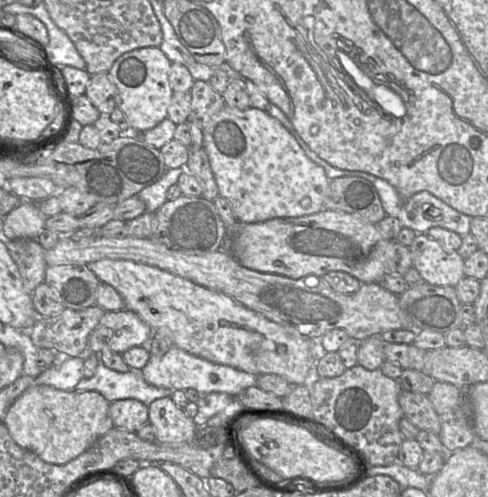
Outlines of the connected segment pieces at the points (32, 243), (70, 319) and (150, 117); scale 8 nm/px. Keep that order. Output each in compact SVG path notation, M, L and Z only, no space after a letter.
M11 239L5 243L17 264L24 287L28 293L44 282L46 264L43 249L37 239Z
M97 305L84 310L65 308L55 316L37 316L29 335L38 348L52 349L57 354L84 357L88 338L105 311Z
M144 47L132 50L120 56L108 72L110 81L115 86L115 103L123 114L132 133L143 133L157 126L167 117L173 91L169 83L170 60L159 47Z

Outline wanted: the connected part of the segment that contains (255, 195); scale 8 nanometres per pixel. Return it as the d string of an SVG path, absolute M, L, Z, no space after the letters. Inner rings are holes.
M225 105L205 125L203 149L208 156L219 196L231 204L239 223L249 224L274 218L302 217L324 210L324 198L330 182L324 169L306 156L295 138L279 120L266 112L253 107L238 110Z

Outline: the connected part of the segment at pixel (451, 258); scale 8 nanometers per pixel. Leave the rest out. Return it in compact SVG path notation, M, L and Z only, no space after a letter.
M417 233L409 250L413 267L426 283L455 287L465 277L465 259L457 251L447 250L426 233Z

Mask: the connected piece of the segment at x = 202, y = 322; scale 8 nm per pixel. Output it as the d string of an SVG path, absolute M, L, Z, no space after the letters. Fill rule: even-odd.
M102 259L88 264L101 282L111 285L125 301L125 309L135 312L147 323L154 334L167 335L174 346L210 362L227 365L253 374L275 374L285 378L292 386L303 385L310 368L317 367L311 356L312 339L302 339L288 333L282 326L260 313L246 308L230 296L207 289L186 278L158 267L122 259Z

